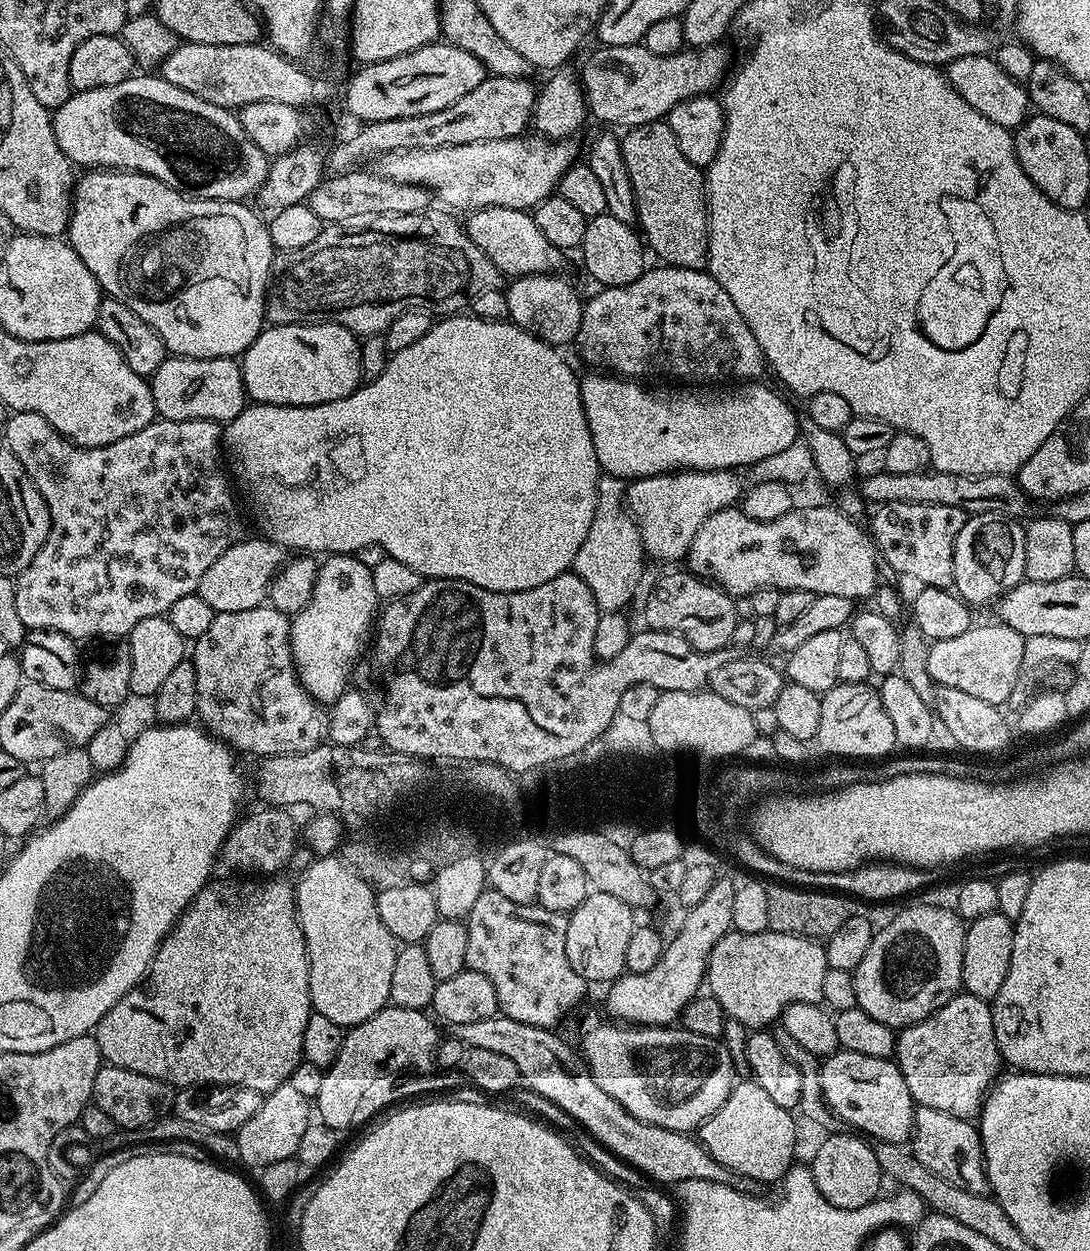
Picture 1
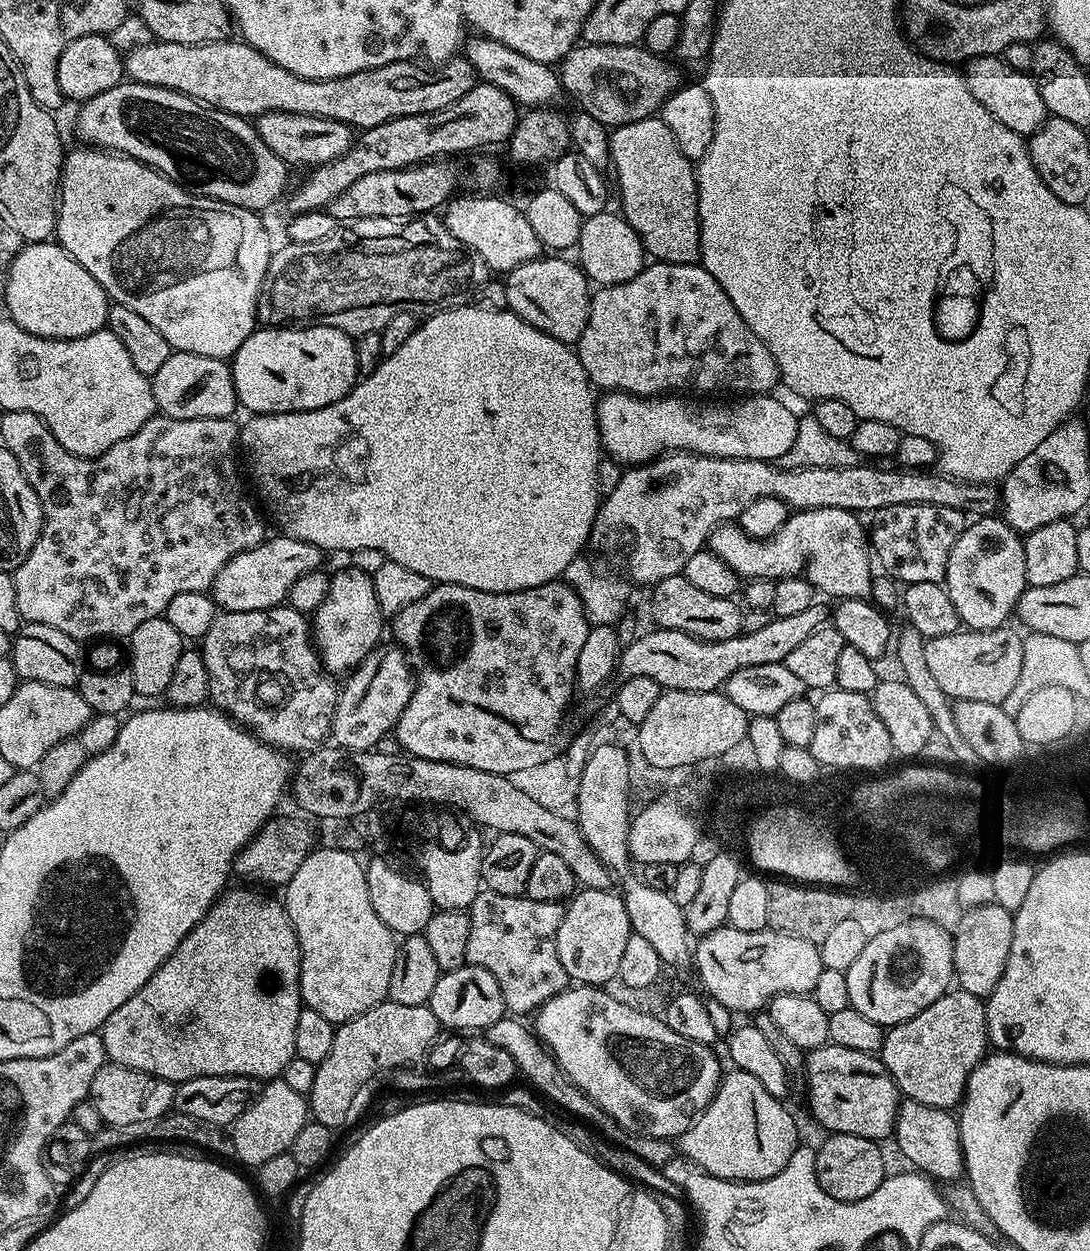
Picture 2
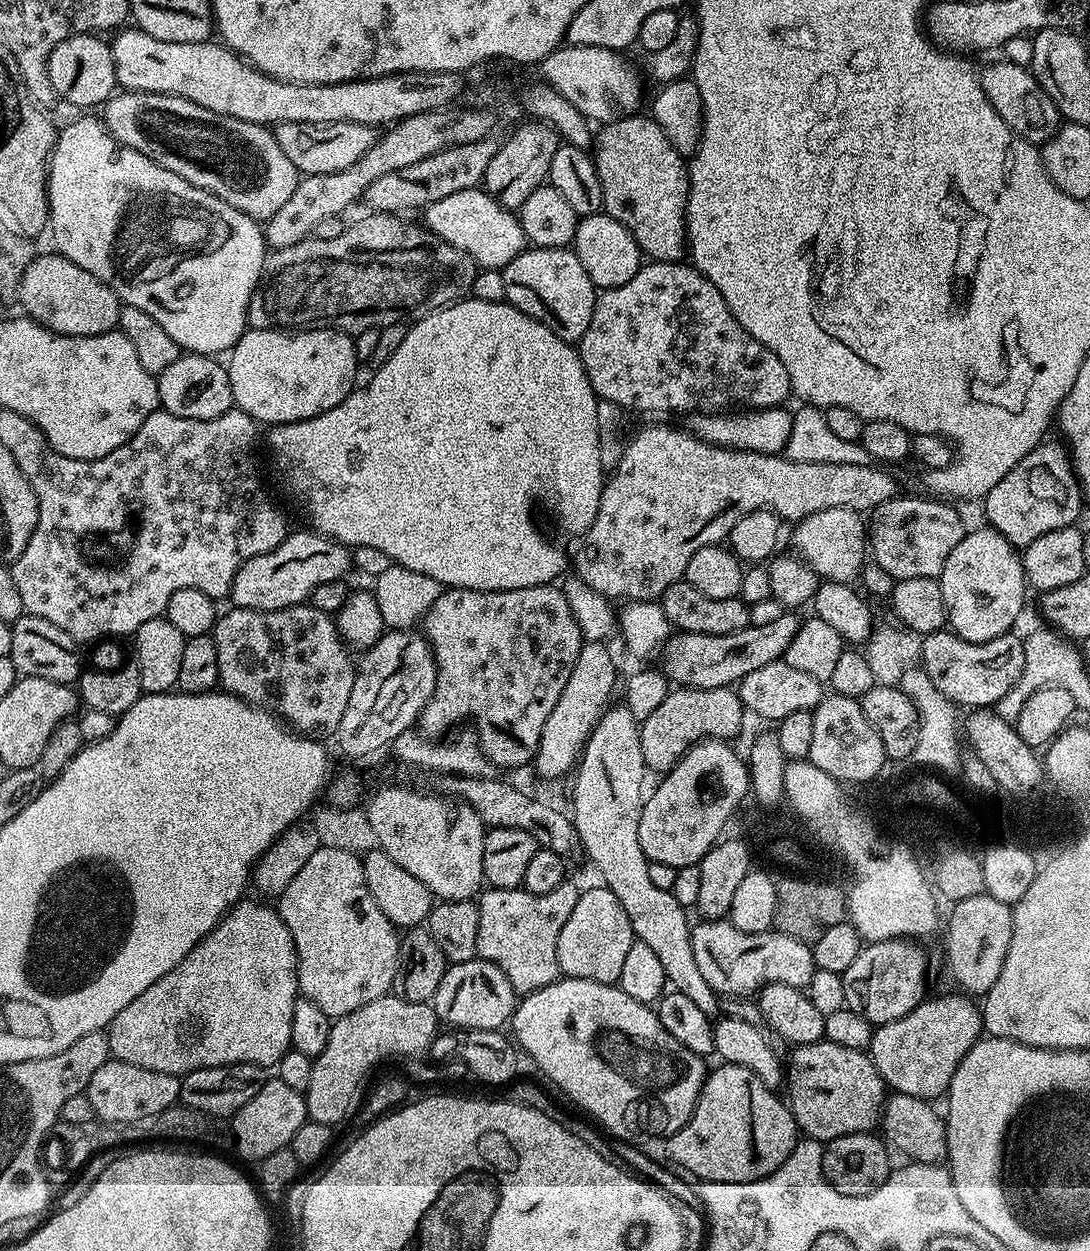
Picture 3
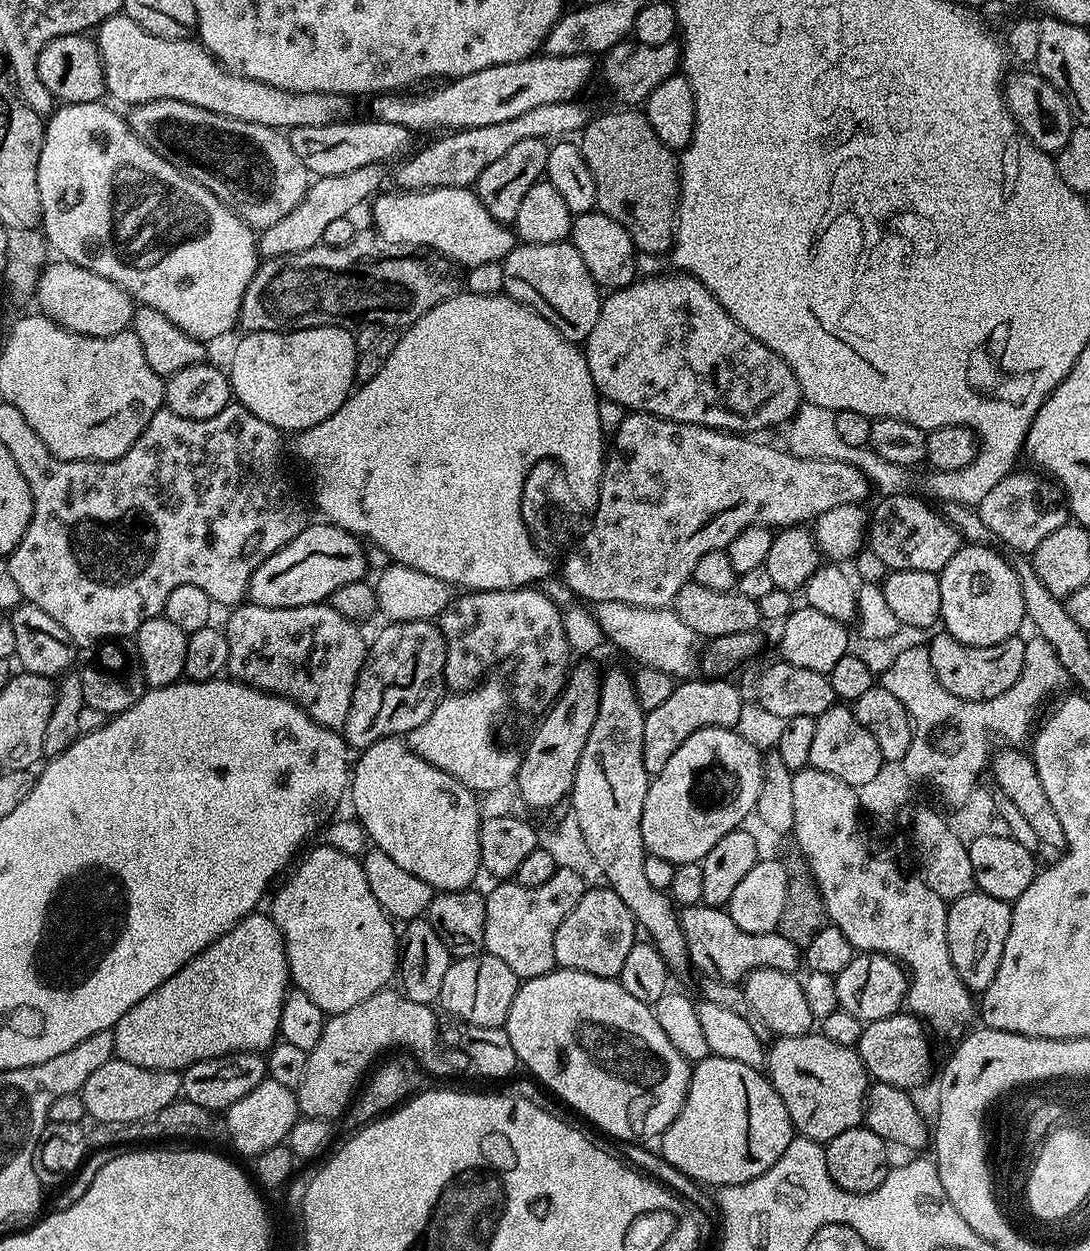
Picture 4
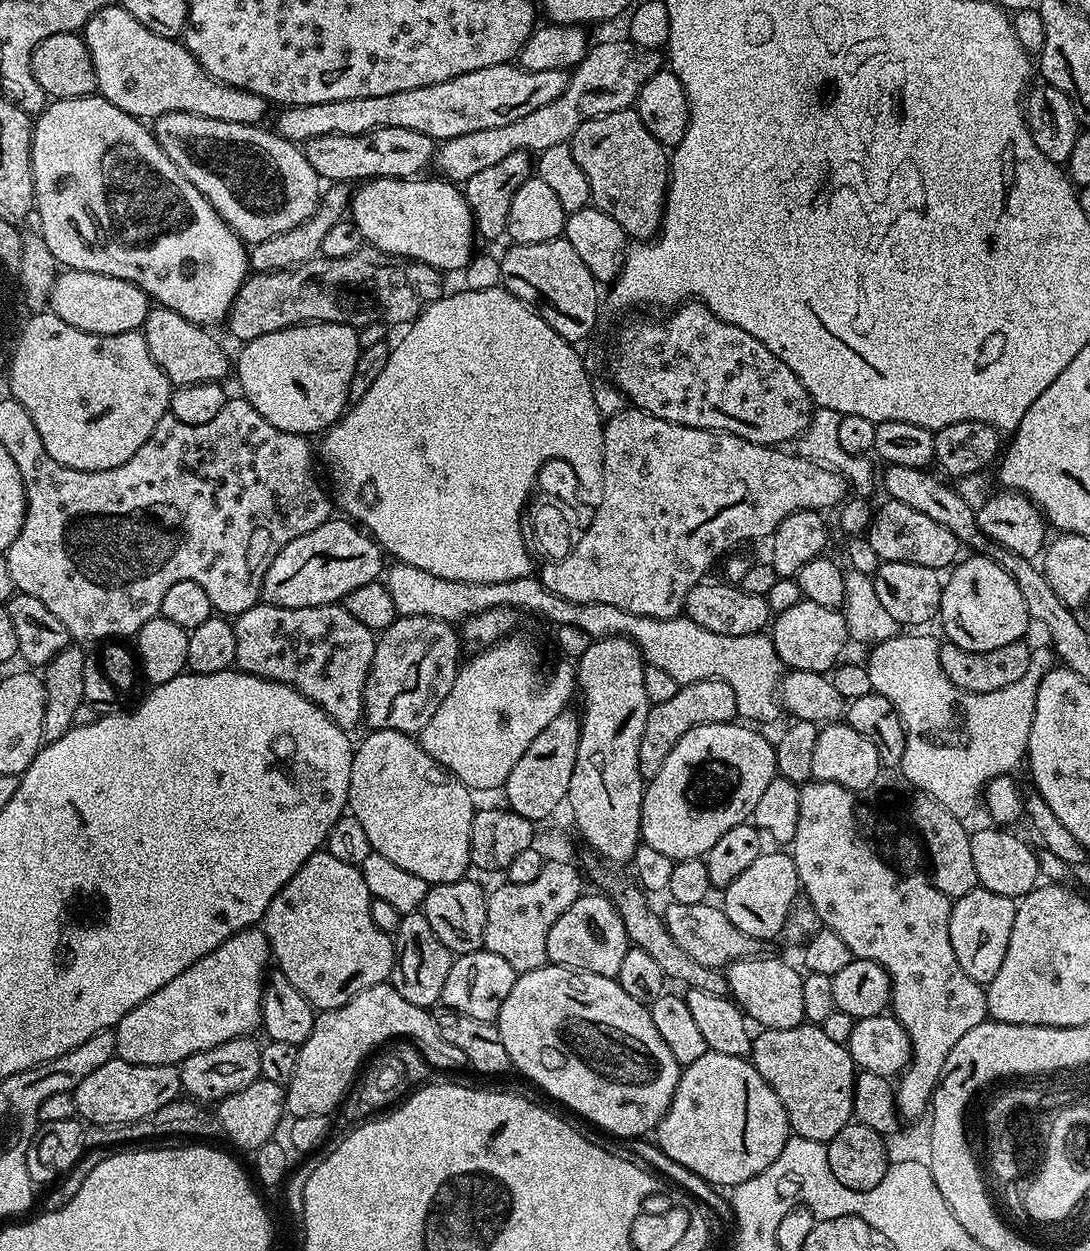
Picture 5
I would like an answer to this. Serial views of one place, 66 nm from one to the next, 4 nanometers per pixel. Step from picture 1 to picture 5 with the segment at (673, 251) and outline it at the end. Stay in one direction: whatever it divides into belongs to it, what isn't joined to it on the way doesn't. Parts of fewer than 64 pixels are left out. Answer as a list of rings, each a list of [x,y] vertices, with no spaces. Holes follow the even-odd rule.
[[[632,108],[590,118],[578,126],[570,141],[574,162],[582,166],[590,182],[591,203],[610,214],[629,238],[647,242],[664,223],[664,200],[668,197],[669,153],[642,126],[642,118]]]

